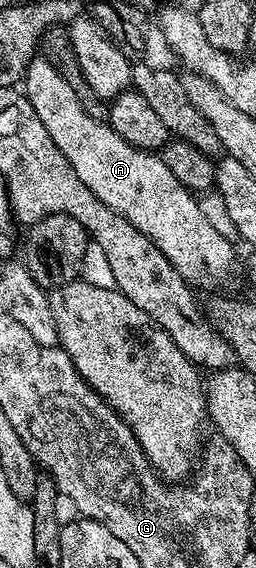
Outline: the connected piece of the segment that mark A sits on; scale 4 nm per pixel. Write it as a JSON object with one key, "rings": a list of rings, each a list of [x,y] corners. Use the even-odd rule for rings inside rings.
{"rings":[[[34,57],[26,68],[23,92],[35,108],[39,120],[50,133],[51,140],[54,140],[56,147],[75,168],[79,180],[82,180],[103,204],[107,204],[117,214],[123,215],[128,222],[135,224],[135,228],[139,228],[139,232],[143,232],[143,236],[152,240],[161,249],[163,256],[171,260],[171,264],[177,269],[179,276],[183,276],[185,282],[194,288],[202,286],[205,290],[213,290],[228,280],[229,273],[233,270],[233,261],[237,258],[236,252],[233,251],[234,243],[215,232],[214,226],[203,216],[198,199],[187,187],[179,184],[179,180],[175,180],[171,168],[163,164],[160,153],[135,148],[130,142],[123,140],[123,136],[119,136],[109,126],[108,121],[95,118],[83,106],[78,89],[45,58]]]}

